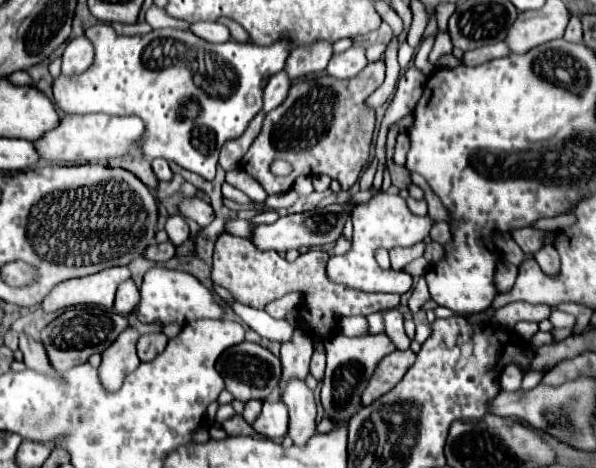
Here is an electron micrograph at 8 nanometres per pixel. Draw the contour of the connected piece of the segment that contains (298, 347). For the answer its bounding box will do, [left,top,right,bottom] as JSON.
[281,330,313,390]

